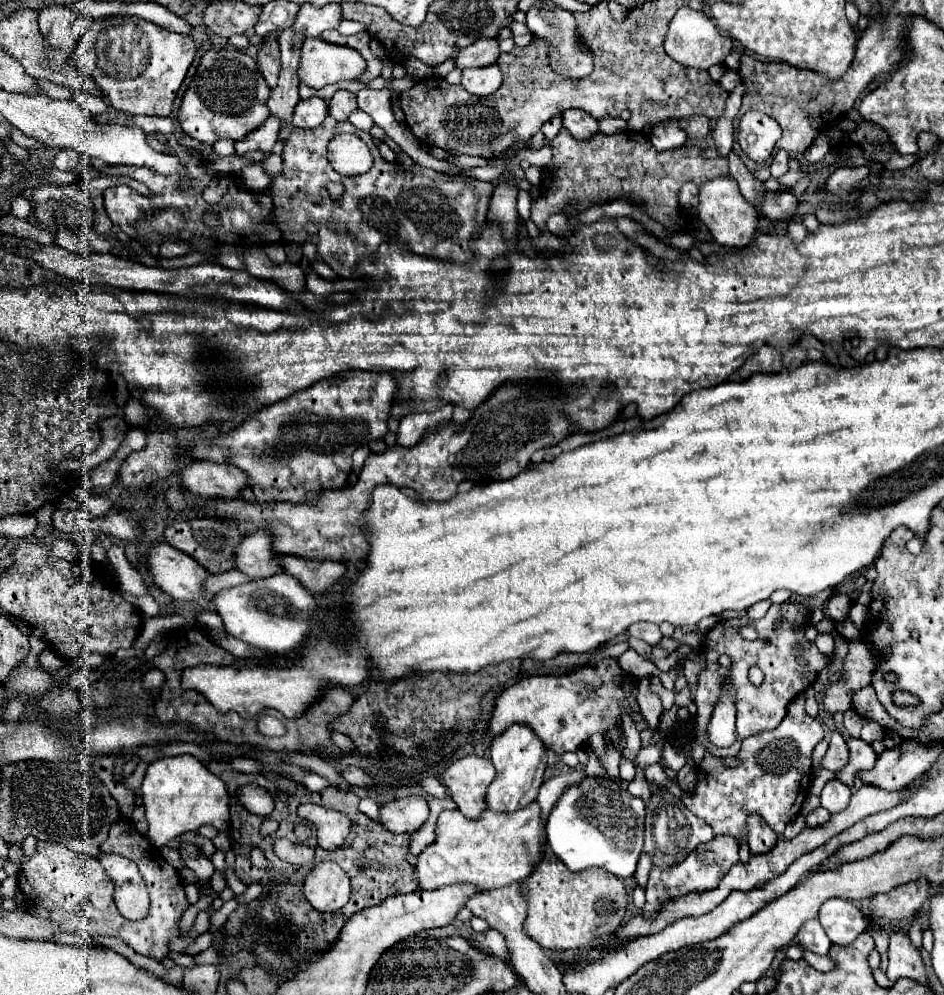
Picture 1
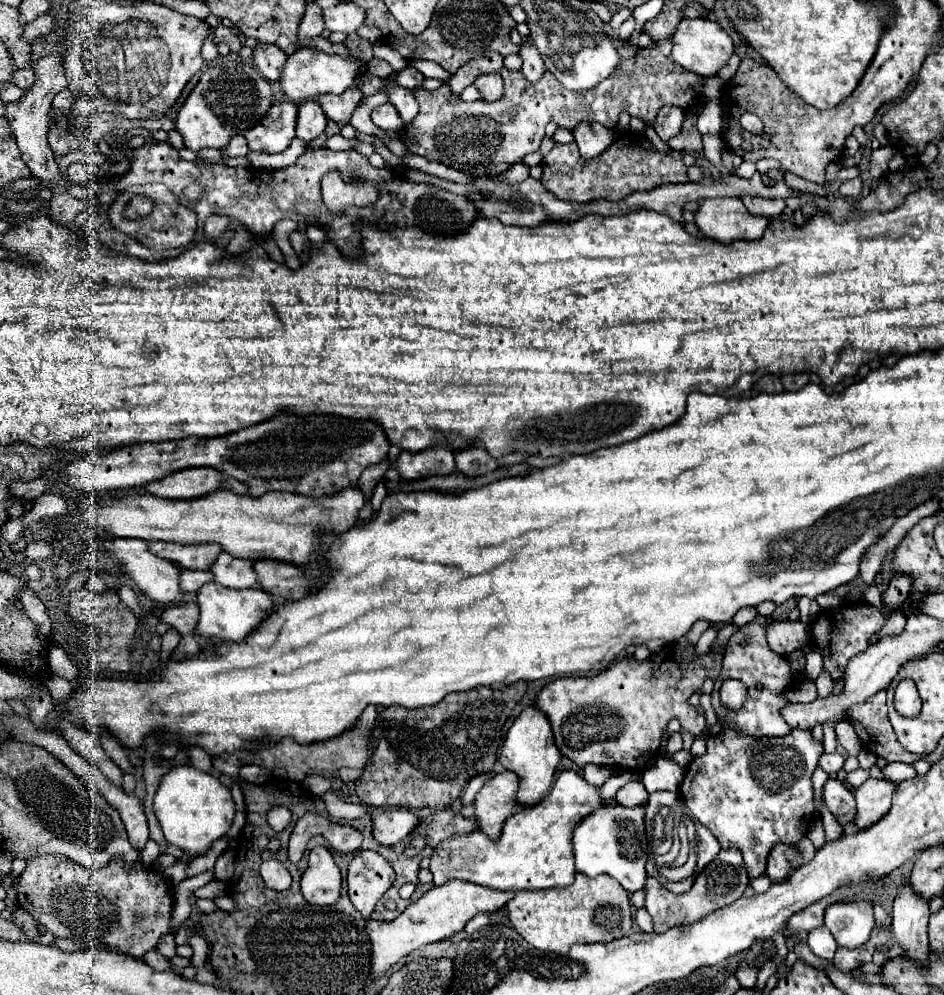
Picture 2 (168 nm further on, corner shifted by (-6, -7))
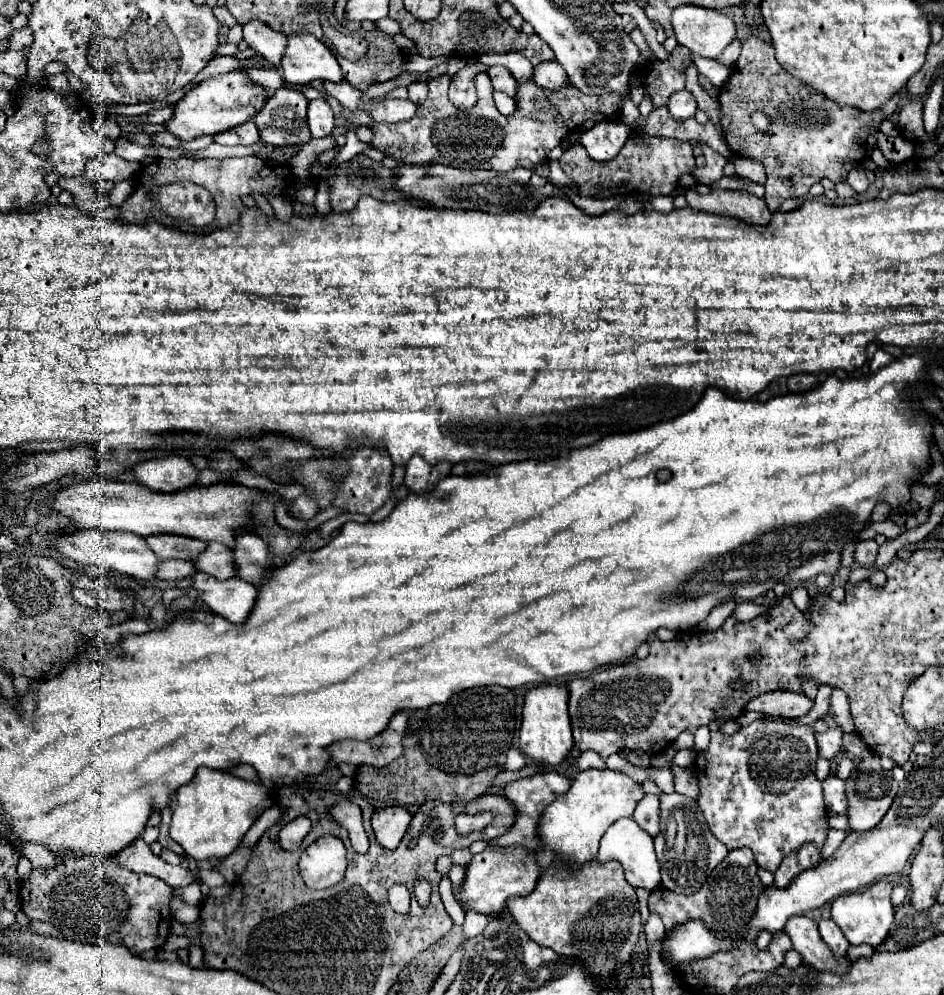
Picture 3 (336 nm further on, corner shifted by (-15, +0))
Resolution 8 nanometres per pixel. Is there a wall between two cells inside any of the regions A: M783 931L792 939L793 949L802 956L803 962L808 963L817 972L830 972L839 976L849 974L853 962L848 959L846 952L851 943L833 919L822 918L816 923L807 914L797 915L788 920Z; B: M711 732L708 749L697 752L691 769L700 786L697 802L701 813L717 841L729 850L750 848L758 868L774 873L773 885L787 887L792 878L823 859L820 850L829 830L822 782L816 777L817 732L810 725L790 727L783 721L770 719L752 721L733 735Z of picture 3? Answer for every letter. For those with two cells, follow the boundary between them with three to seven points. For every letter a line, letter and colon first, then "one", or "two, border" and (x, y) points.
A: two, border (817, 923), (817, 931), (827, 946), (837, 955), (845, 954)
B: two, border (820, 848), (810, 841), (800, 845), (779, 862), (774, 873)

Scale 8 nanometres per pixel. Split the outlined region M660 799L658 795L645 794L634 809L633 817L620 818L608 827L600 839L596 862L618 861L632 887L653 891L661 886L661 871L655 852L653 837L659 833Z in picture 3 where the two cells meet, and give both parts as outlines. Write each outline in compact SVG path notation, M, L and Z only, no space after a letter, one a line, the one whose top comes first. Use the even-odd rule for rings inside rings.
M645 794L634 809L634 821L652 838L659 833L659 811L660 799L655 794Z
M633 817L620 818L608 827L600 839L595 860L598 863L618 861L624 870L626 881L632 887L644 888L652 892L661 886L661 871L653 838L634 821Z

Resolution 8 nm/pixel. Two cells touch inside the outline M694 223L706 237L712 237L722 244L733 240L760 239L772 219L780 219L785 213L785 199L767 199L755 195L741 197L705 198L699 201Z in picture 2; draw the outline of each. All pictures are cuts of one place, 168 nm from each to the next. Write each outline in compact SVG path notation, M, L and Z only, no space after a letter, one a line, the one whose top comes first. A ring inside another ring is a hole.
M741 195L740 198L747 211L755 216L772 220L782 218L785 213L785 199L767 199L755 195Z
M740 197L705 198L699 201L699 209L695 212L694 223L706 237L712 237L722 244L729 244L733 240L758 240L760 239L770 219L764 216L755 216L747 211Z

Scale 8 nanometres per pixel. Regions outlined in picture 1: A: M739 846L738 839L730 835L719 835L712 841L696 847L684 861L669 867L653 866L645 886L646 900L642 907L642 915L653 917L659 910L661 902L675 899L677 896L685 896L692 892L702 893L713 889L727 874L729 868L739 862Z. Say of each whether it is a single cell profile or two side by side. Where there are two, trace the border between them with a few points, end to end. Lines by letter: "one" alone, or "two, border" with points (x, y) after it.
A: one

